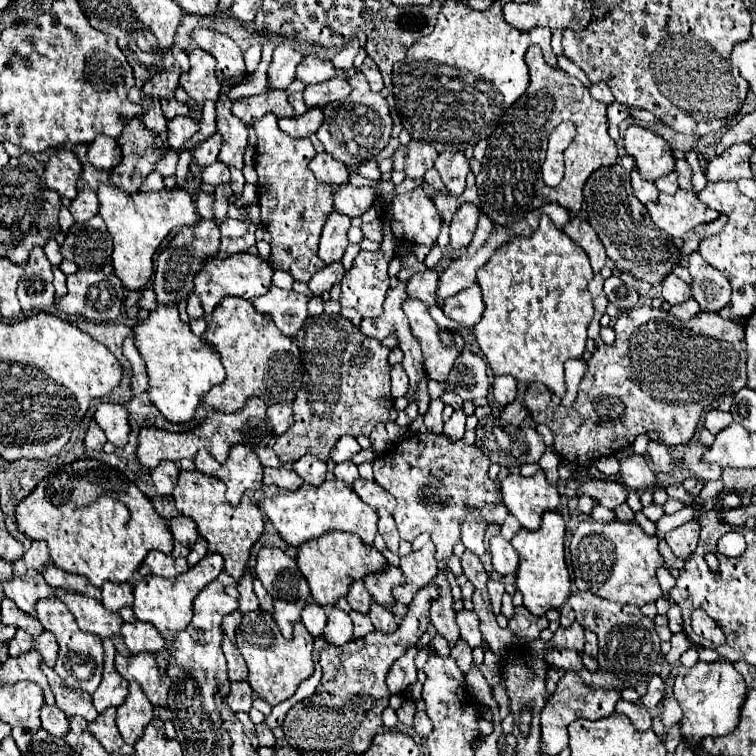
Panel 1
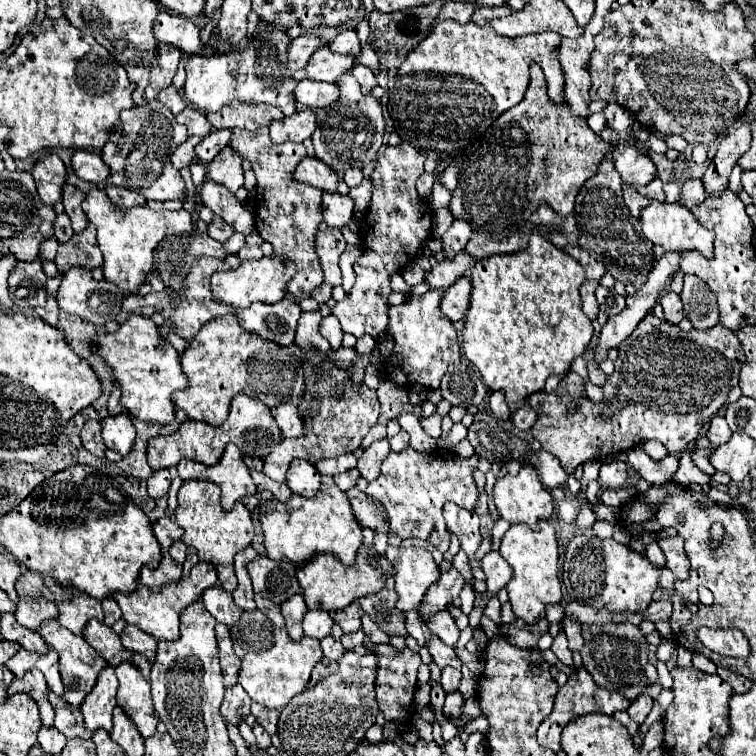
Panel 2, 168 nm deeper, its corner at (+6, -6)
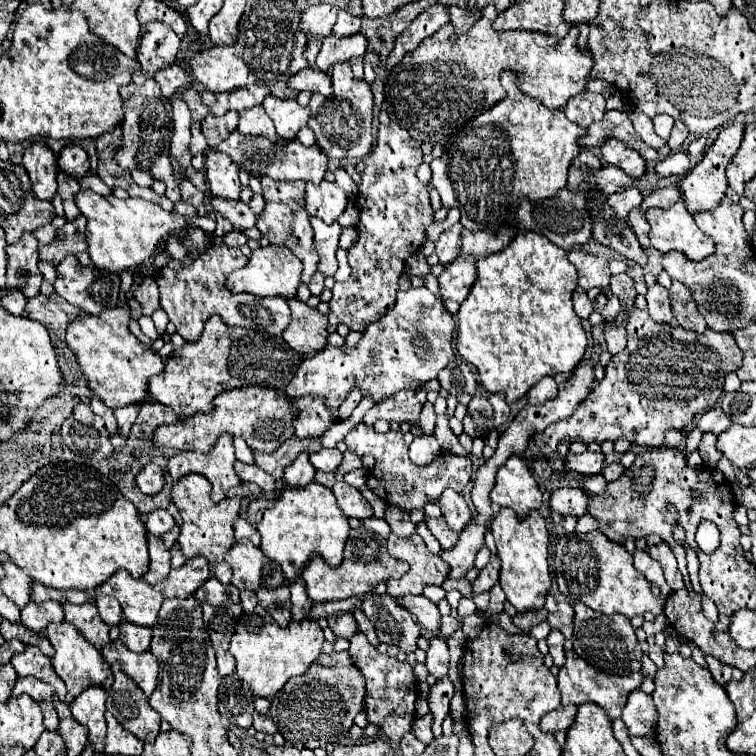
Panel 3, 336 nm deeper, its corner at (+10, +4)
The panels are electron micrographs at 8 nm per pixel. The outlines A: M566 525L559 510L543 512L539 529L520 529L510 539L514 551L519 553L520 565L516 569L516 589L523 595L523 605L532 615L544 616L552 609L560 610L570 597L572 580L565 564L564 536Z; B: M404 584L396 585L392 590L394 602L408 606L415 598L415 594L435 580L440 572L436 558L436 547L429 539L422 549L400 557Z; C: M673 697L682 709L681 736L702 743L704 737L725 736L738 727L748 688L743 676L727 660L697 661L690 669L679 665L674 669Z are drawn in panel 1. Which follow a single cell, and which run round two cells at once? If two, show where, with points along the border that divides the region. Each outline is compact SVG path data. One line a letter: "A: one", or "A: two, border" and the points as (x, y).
A: one
B: one
C: one

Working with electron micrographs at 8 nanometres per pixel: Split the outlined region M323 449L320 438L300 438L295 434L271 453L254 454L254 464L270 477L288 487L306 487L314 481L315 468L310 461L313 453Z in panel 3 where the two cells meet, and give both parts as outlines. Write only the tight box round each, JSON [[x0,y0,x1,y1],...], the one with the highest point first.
[[254,434,323,482],[282,453,315,488]]

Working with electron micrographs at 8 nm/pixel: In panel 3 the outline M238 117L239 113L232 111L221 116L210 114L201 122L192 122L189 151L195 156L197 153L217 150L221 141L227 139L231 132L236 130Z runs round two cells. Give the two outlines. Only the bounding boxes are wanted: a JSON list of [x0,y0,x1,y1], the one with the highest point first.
[[201,112,238,150],[188,122,208,156]]

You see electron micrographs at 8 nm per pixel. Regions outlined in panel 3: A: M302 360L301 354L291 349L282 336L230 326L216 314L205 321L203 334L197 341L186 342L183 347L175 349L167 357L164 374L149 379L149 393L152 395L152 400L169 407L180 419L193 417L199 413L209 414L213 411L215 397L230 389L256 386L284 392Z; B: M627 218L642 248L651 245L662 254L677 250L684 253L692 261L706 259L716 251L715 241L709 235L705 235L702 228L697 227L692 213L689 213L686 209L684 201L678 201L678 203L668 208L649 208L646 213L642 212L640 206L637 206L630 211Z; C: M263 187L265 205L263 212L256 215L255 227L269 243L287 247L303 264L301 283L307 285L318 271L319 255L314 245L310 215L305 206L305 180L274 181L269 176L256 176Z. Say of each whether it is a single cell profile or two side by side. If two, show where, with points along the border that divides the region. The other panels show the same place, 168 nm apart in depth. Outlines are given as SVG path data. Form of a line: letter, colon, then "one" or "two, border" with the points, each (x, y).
A: one
B: two, border (645, 213), (644, 216), (650, 226), (648, 238), (651, 244)
C: one

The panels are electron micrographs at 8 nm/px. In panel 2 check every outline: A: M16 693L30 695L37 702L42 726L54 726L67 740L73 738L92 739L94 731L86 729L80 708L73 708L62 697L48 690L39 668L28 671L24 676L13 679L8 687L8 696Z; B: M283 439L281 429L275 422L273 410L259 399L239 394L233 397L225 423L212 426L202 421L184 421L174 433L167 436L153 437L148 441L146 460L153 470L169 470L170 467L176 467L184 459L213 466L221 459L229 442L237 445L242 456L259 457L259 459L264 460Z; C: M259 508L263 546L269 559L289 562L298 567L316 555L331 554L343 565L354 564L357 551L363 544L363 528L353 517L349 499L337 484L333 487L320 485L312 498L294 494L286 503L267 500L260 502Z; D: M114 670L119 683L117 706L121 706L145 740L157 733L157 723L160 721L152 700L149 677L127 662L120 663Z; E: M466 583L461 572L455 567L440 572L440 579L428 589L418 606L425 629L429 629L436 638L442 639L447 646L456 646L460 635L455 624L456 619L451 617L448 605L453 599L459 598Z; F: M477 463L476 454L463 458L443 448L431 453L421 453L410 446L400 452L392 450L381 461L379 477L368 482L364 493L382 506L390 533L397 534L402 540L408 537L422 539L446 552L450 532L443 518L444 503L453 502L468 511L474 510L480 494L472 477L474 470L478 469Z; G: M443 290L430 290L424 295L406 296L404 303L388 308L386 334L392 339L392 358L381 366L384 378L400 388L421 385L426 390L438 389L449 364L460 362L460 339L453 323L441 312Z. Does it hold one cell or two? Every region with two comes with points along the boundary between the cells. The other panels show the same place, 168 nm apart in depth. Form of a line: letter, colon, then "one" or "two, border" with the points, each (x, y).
A: two, border (48, 690), (47, 699), (53, 708), (54, 725)
B: one
C: one
D: one
E: two, border (448, 609), (434, 612), (425, 621), (425, 626)
F: one
G: one

